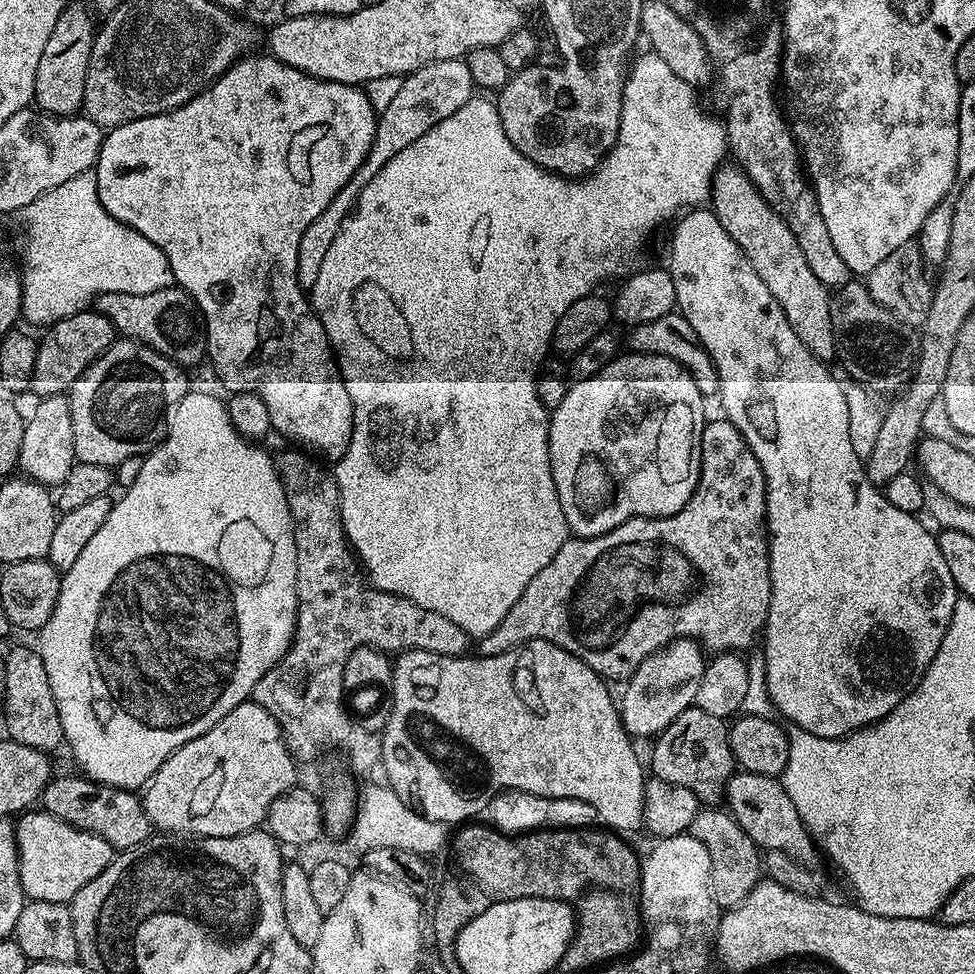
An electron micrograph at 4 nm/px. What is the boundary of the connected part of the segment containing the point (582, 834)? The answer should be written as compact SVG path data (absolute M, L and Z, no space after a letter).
M549 828L547 830L529 831L523 834L509 834L502 832L502 840L506 839L508 846L520 852L520 866L524 866L524 882L522 882L523 896L545 896L551 900L557 898L579 897L582 882L604 882L604 887L617 890L618 886L635 889L640 882L640 860L632 853L627 839L621 838L615 831L585 830L583 828Z

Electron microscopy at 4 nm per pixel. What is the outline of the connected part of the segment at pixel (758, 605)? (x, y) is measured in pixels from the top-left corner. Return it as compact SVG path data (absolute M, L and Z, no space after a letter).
M727 418L720 420L709 419L704 430L704 455L700 458L700 485L696 488L696 493L690 498L688 505L676 516L657 516L649 518L647 516L635 516L632 520L622 522L613 532L607 532L601 536L581 536L579 538L569 538L554 554L554 558L545 568L538 570L534 578L530 578L530 586L522 590L522 598L510 606L506 618L498 622L496 629L488 636L479 637L479 655L493 656L509 652L512 648L518 648L522 644L528 644L532 640L545 640L570 654L574 654L590 670L594 670L605 681L620 680L627 681L628 677L646 662L650 654L654 654L659 648L664 648L672 640L677 638L691 638L697 642L702 642L703 647L712 654L723 654L726 652L743 653L743 648L748 648L752 643L757 643L758 637L763 633L764 626L768 622L768 611L770 610L770 598L772 597L772 583L770 582L770 562L768 561L768 483L764 480L764 471L754 458L754 450L742 438L742 434L733 426Z

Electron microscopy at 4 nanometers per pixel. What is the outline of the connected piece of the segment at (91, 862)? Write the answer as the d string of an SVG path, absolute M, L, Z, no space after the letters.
M28 810L15 821L16 845L20 855L20 877L28 900L68 904L114 859L110 842L81 828L70 826L54 814L43 810Z

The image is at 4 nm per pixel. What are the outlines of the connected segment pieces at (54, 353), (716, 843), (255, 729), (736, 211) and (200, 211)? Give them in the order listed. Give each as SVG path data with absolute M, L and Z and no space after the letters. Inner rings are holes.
M95 310L82 311L72 317L59 320L47 329L48 332L39 341L40 349L34 364L31 391L37 392L37 397L58 396L67 393L72 383L98 359L105 350L118 339L116 327L110 318Z
M704 806L694 818L690 835L698 838L706 850L710 850L712 870L718 884L718 899L721 909L736 907L746 900L750 890L762 880L762 852L750 837L740 828L738 821L728 810L720 806ZM740 860L740 864L738 863Z
M245 702L162 762L143 789L144 809L153 829L161 828L164 834L237 836L259 829L273 802L297 787L296 767L274 714L255 702Z
M735 162L721 163L712 179L711 211L716 213L718 222L734 242L746 254L750 266L758 270L758 278L766 282L770 294L782 306L792 329L802 342L820 360L831 361L831 356L838 352L836 331L832 325L831 306L833 293L818 278L806 262L806 254L802 254L802 246L798 246L798 238L786 226L780 215L762 198L762 194L750 182L743 168Z
M263 54L264 56L256 55L245 55L243 58L237 60L236 63L231 64L213 84L209 84L203 92L199 92L190 102L186 102L169 112L163 112L157 116L147 116L134 122L126 122L122 126L111 129L103 137L103 144L95 162L94 171L97 176L97 194L98 198L101 199L102 206L118 222L132 227L138 234L142 234L144 238L148 238L150 242L154 242L154 245L158 246L159 250L162 250L168 259L169 270L173 274L175 283L183 288L185 292L190 293L196 305L200 307L200 312L204 316L204 325L208 331L207 359L209 361L212 360L212 368L220 375L221 382L228 384L229 389L227 391L232 394L237 392L253 392L254 394L258 394L266 402L270 410L270 422L277 433L280 431L288 440L297 440L300 443L297 445L313 457L319 458L324 462L335 462L342 458L342 454L346 454L346 450L350 446L350 438L354 430L354 406L350 402L350 394L346 390L346 382L340 377L340 365L336 363L336 358L332 351L332 344L328 340L326 330L316 316L316 311L312 308L312 301L306 295L305 288L300 284L300 279L298 278L298 242L302 242L302 234L306 234L306 226L310 226L310 222L314 222L314 218L318 218L318 214L322 214L322 210L326 210L326 206L330 206L330 202L334 202L334 194L338 194L338 190L342 190L342 186L346 186L346 182L350 182L350 174L354 174L354 170L358 170L358 166L362 166L362 162L374 142L378 113L370 106L370 98L366 98L363 87L354 84L343 84L342 82L319 80L313 76L307 76L302 70L294 70L294 66L286 66L271 54Z

